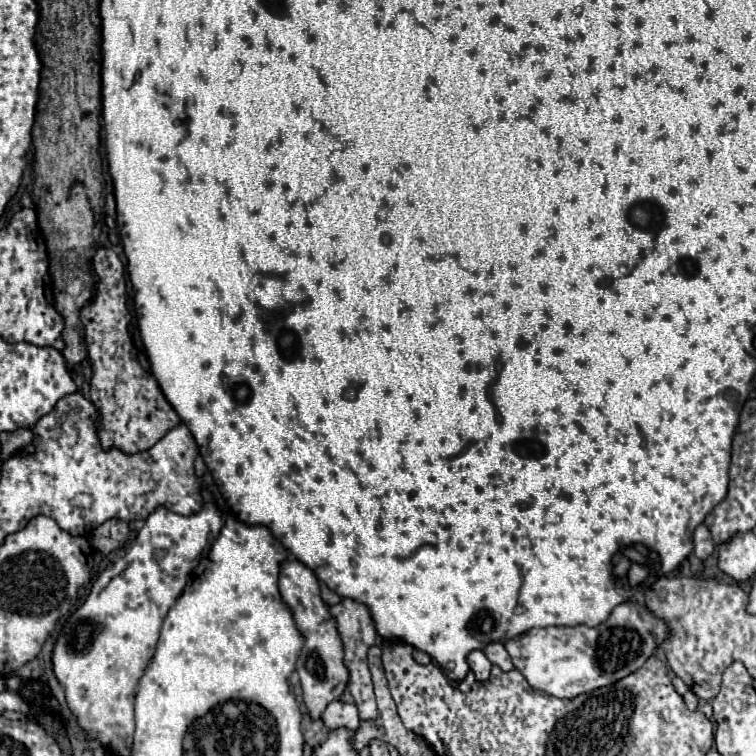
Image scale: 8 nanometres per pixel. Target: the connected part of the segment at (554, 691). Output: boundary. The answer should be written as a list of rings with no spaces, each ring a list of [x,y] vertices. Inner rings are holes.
[[[623,601],[613,609],[611,617],[597,627],[577,625],[529,629],[519,637],[507,639],[505,649],[509,651],[513,665],[523,673],[533,689],[553,697],[573,699],[635,673],[669,637],[669,625],[665,625],[661,617],[655,617],[645,605]]]

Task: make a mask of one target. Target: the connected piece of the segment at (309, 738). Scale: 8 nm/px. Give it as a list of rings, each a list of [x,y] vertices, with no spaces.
[[[313,721],[311,729],[305,731],[303,737],[309,747],[317,747],[317,745],[321,745],[321,741],[325,741],[325,737],[329,737],[329,729],[321,721]]]

